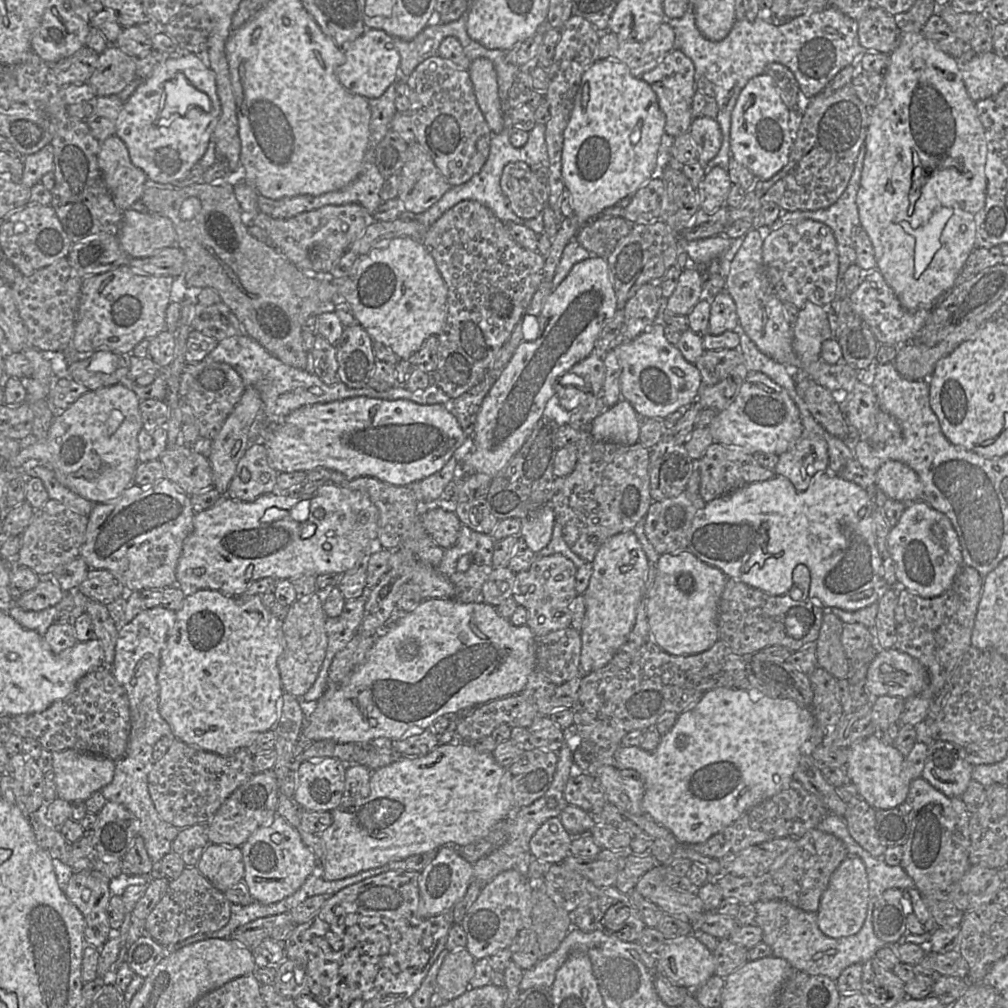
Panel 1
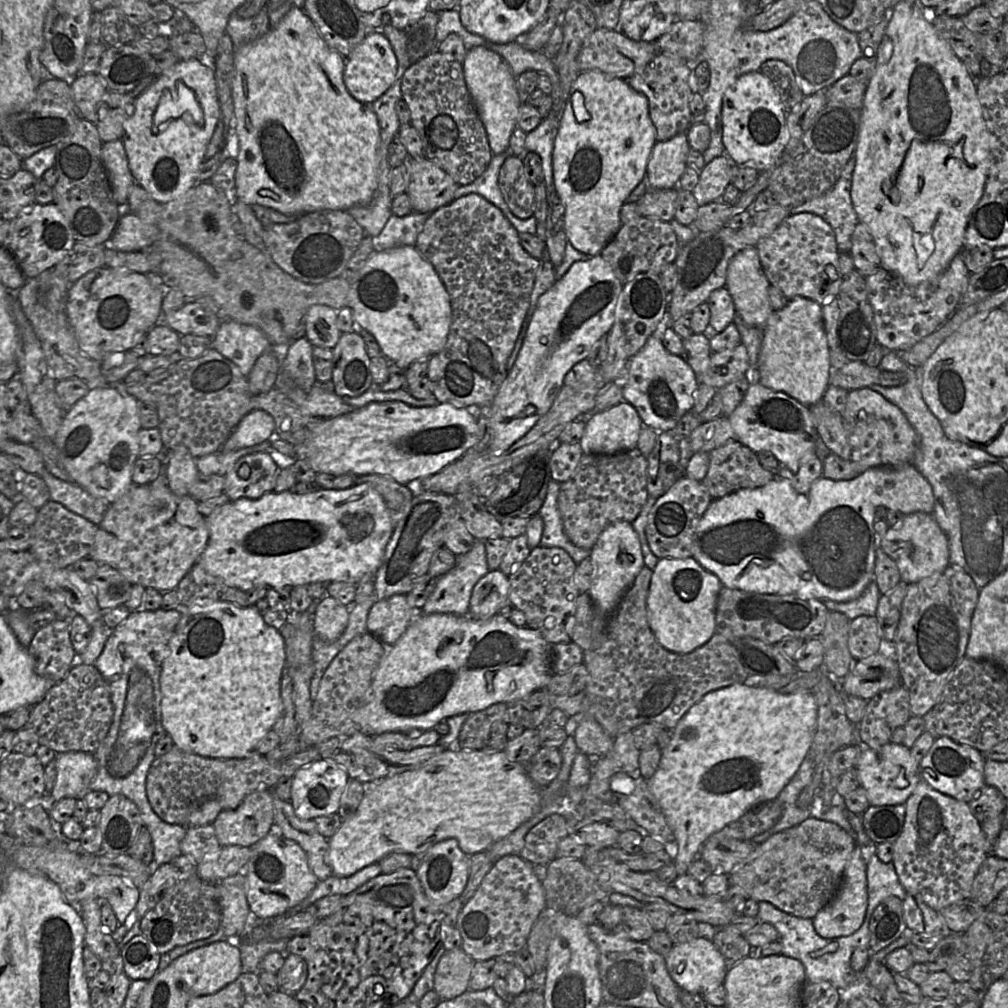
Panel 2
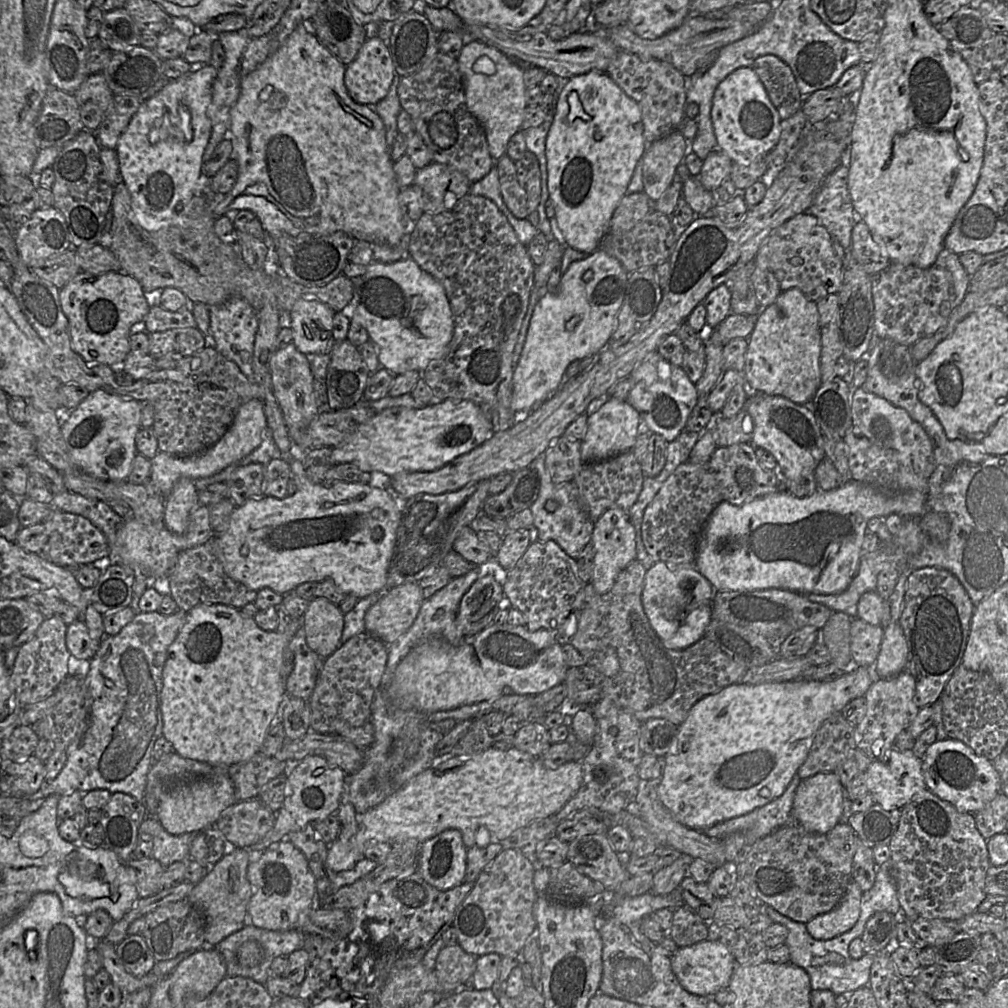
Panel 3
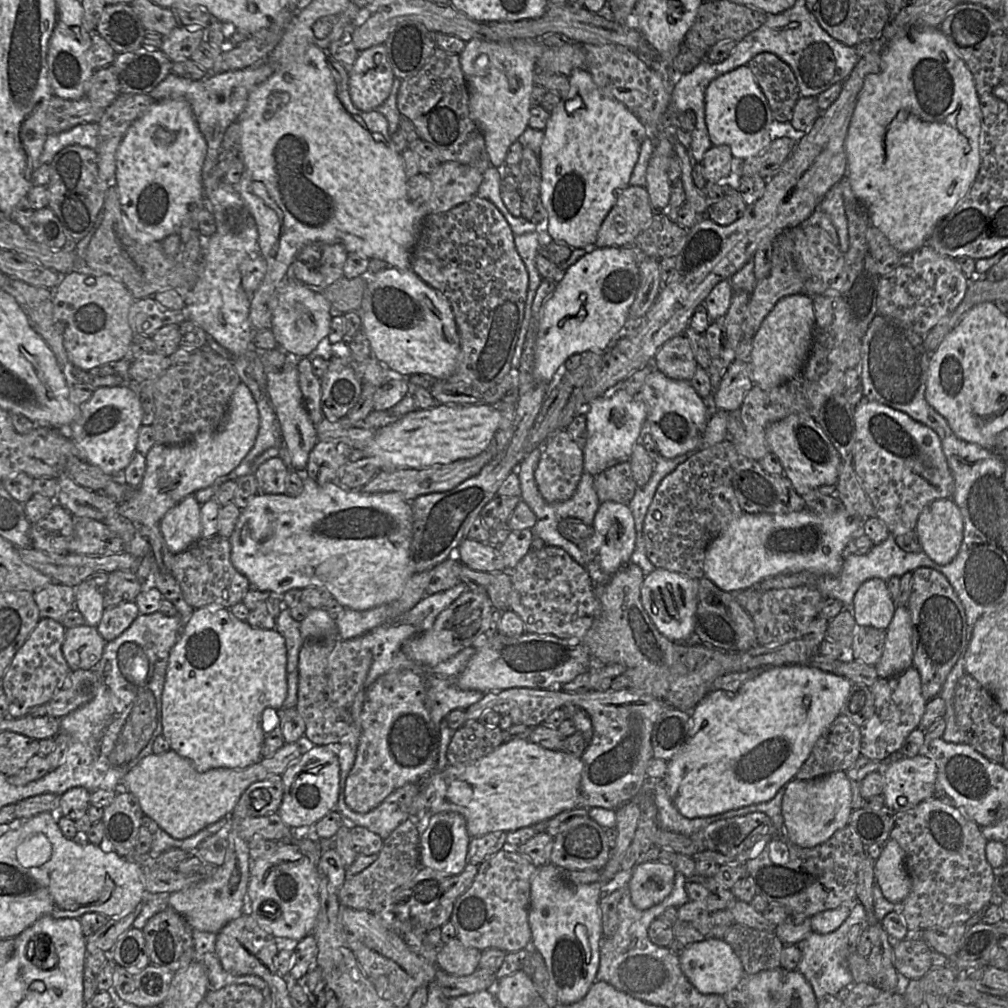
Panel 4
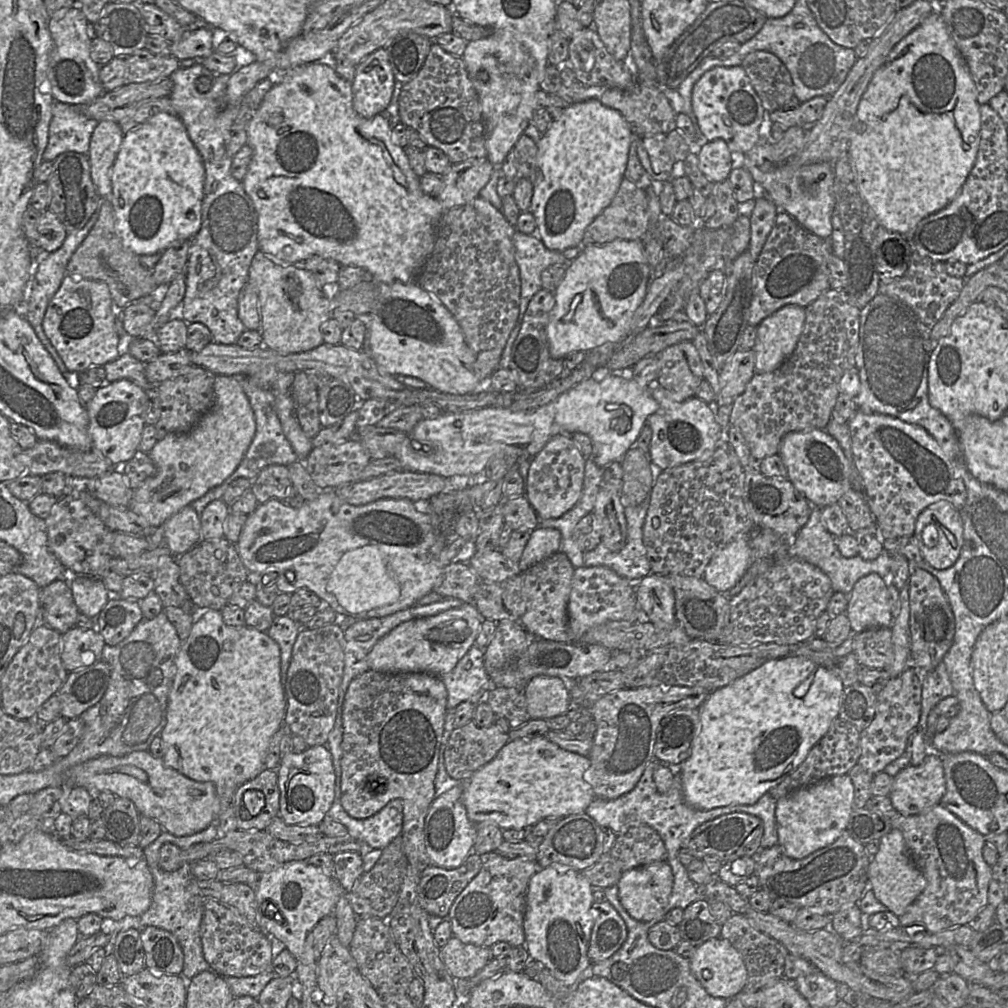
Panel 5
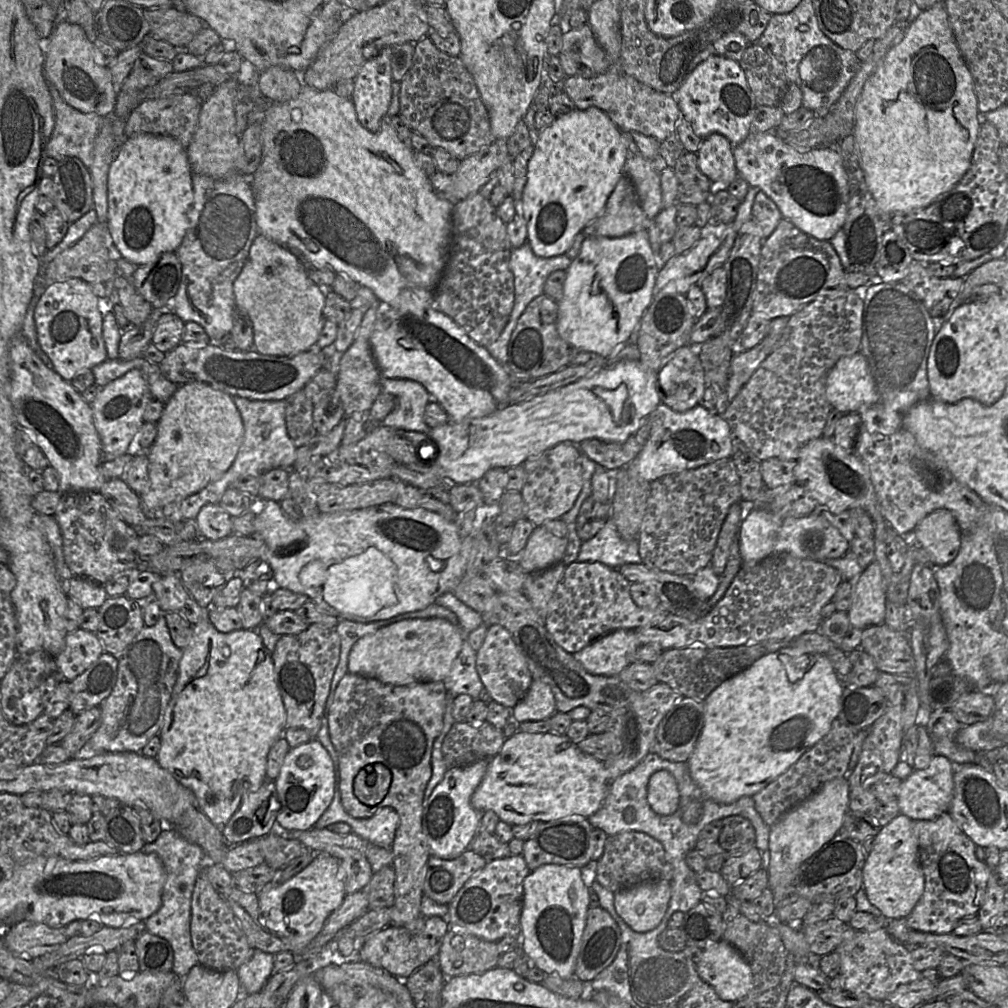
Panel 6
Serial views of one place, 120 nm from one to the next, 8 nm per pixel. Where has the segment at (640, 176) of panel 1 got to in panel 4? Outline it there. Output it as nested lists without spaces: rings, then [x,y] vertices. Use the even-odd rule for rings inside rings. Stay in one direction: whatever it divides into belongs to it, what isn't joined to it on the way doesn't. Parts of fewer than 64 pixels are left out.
[[[586,69],[573,70],[568,81],[567,95],[560,99],[544,128],[540,153],[540,200],[548,213],[548,233],[553,241],[572,248],[584,248],[595,243],[603,220],[621,192],[629,186],[646,130],[622,102],[600,90]]]

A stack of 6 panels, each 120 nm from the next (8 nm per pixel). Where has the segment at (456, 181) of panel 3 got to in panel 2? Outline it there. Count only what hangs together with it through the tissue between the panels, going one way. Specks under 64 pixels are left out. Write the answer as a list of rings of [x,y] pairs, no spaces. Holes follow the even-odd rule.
[[[408,157],[406,163],[409,168],[410,178],[406,193],[409,196],[413,212],[432,213],[454,200],[454,193],[460,185],[441,167],[426,157]]]

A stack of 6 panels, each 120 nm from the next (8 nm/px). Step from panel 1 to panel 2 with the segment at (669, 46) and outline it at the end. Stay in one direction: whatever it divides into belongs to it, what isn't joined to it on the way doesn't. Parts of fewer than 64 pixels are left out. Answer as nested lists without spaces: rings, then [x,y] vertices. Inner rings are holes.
[[[597,28],[584,42],[577,63],[581,72],[599,70],[611,76],[628,79],[640,73],[658,53],[660,52],[655,42],[636,42],[619,30]]]

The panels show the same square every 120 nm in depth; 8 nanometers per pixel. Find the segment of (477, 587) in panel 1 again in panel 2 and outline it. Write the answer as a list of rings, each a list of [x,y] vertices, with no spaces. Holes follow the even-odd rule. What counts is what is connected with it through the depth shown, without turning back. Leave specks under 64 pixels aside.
[[[476,540],[470,551],[456,555],[455,566],[438,578],[434,591],[419,611],[469,615],[472,590],[489,570],[484,541]]]

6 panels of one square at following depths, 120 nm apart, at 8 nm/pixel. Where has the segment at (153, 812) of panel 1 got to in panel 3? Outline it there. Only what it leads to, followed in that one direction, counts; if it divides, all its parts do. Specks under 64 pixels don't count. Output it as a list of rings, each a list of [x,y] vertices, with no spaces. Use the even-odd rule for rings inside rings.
[[[178,609],[171,615],[163,615],[158,611],[153,612],[140,612],[137,611],[133,620],[124,626],[121,631],[113,636],[105,636],[99,645],[99,648],[94,657],[89,662],[88,673],[85,676],[85,685],[92,698],[92,704],[89,715],[89,726],[85,732],[80,744],[71,744],[66,748],[67,760],[60,773],[52,781],[44,781],[39,790],[27,797],[16,797],[16,798],[28,798],[29,800],[43,799],[45,800],[52,794],[67,795],[74,791],[89,792],[97,789],[106,789],[111,794],[122,792],[131,795],[136,800],[144,803],[145,788],[147,782],[147,774],[153,764],[152,761],[152,750],[156,740],[162,736],[163,733],[163,720],[161,713],[161,689],[162,689],[162,674],[164,665],[167,659],[167,652],[169,646],[174,642],[182,626],[185,623],[187,612]],[[147,816],[153,837],[152,858],[166,868],[174,862],[184,861],[189,857],[190,846],[198,832],[171,835],[155,816]]]

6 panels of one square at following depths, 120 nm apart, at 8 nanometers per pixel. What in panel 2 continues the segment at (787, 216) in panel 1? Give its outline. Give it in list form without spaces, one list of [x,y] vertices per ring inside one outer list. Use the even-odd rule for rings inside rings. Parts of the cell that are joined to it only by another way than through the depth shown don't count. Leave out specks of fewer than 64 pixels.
[[[854,151],[852,157],[844,166],[839,179],[831,189],[790,209],[790,215],[808,212],[823,218],[835,233],[839,254],[850,254],[852,234],[859,222],[851,201],[852,175],[855,164]]]

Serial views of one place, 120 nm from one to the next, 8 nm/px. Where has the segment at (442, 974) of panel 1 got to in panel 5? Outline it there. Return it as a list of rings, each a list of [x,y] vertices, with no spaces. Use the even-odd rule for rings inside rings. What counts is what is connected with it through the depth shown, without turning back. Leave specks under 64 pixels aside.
[[[454,935],[440,949],[440,957],[454,979],[473,977],[493,958],[490,947],[465,943]]]

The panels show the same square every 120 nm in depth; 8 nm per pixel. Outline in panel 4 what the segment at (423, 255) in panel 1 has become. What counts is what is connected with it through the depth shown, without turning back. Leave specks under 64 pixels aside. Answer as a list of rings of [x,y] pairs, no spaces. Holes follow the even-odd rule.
[[[390,267],[367,274],[366,289],[357,314],[361,318],[361,331],[369,342],[372,356],[391,370],[405,377],[425,375],[435,380],[447,380],[455,371],[461,346],[452,307],[440,291],[427,285],[412,269],[399,270]]]

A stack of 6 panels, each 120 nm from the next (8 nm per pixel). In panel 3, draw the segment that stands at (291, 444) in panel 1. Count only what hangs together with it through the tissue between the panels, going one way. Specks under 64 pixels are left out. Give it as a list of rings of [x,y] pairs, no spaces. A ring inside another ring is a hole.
[[[446,399],[421,409],[392,407],[382,410],[366,422],[359,424],[348,438],[333,447],[331,464],[353,463],[362,471],[376,477],[393,477],[408,472],[430,472],[475,449],[493,433],[492,422],[485,418],[479,405],[469,400]]]

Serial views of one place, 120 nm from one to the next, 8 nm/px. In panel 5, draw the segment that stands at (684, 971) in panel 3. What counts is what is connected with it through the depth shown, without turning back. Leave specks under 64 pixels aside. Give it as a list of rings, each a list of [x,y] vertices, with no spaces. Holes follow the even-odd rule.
[[[714,937],[700,944],[689,961],[693,975],[714,997],[731,999],[746,986],[748,972],[742,955],[726,938]]]

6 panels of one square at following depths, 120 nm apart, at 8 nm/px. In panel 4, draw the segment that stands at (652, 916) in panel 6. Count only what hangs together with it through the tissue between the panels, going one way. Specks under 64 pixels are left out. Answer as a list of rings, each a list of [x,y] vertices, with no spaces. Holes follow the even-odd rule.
[[[638,863],[627,886],[634,906],[645,910],[661,902],[672,891],[675,874],[671,863]]]

